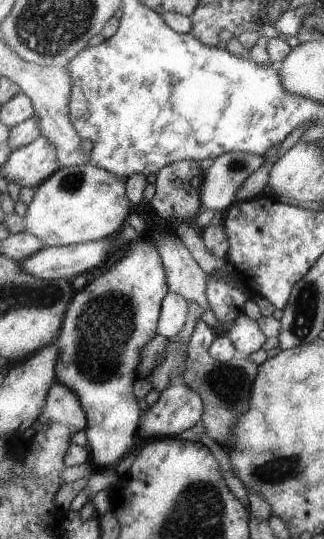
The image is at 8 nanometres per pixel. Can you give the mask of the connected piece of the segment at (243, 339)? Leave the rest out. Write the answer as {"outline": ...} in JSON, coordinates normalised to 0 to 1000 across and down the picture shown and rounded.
{"outline":[[[756,583],[735,586],[719,601],[701,618],[738,653],[756,659],[781,657],[799,646],[812,646],[812,638],[824,635],[799,599],[769,586]]]}

